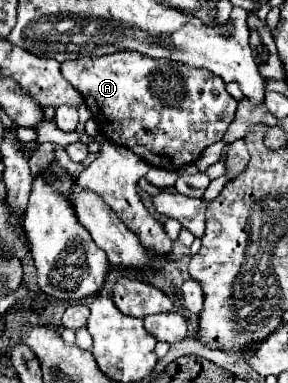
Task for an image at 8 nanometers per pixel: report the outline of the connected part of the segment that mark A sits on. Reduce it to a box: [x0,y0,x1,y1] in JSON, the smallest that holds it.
[62,51,238,169]

